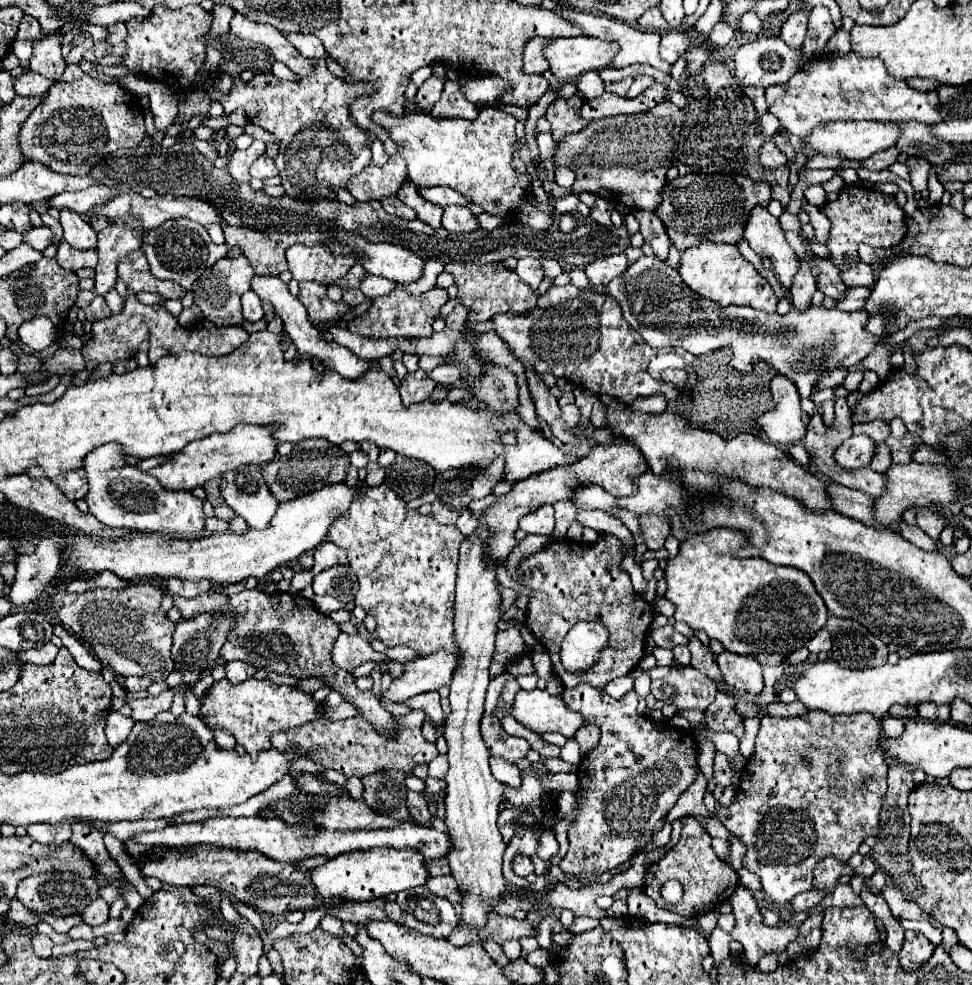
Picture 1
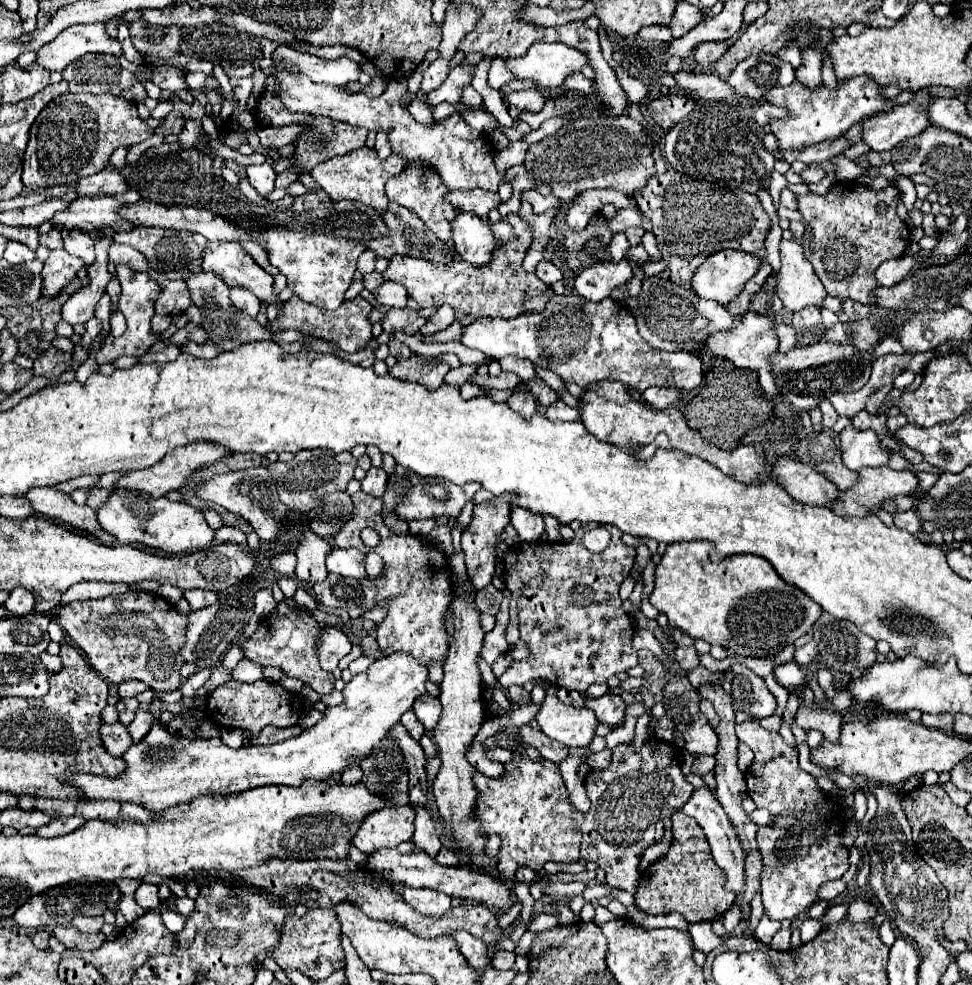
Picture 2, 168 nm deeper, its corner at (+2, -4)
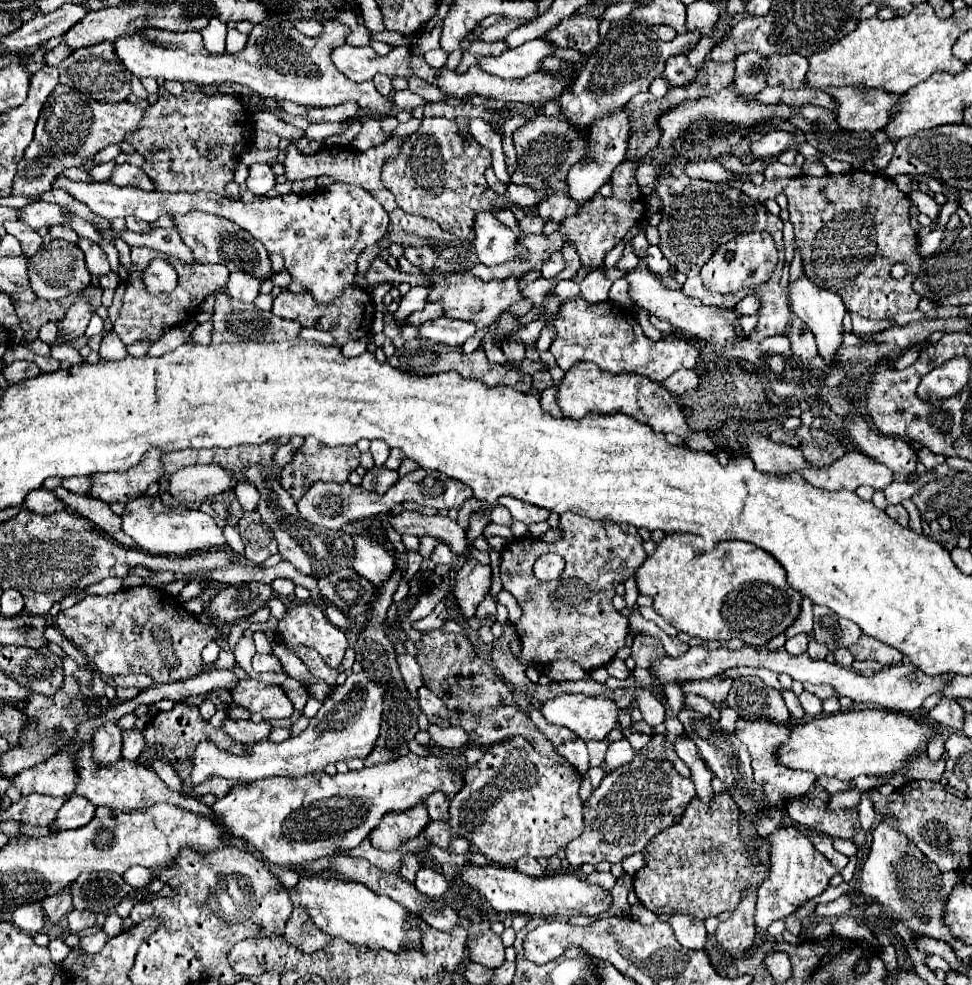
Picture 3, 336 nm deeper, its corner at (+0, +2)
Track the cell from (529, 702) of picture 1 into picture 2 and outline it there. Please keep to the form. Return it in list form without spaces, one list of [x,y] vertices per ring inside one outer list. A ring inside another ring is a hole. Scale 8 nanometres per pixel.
[[[552,685],[547,687],[545,692],[545,700],[537,714],[539,728],[547,736],[569,748],[589,746],[599,724],[595,712],[589,712],[589,708],[575,708],[563,704],[557,698],[555,687]]]

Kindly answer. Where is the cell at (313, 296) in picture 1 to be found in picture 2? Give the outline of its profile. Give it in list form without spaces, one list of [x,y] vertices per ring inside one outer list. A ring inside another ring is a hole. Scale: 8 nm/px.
[[[291,296],[291,300],[287,300],[283,304],[281,316],[277,316],[273,322],[269,322],[269,330],[283,332],[287,328],[297,328],[311,336],[317,336],[317,338],[323,338],[329,342],[337,342],[345,352],[357,352],[357,350],[363,350],[365,344],[373,338],[371,322],[369,322],[371,310],[373,310],[373,306],[367,300],[363,300],[363,296],[355,296],[353,300],[347,300],[341,308],[337,308],[333,312],[313,308],[313,304],[303,304],[303,300],[297,300],[297,296]]]

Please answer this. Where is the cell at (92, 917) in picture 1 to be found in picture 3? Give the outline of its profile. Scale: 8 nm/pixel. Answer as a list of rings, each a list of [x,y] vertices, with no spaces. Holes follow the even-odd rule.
[[[73,910],[73,912],[69,912],[67,920],[69,920],[71,932],[81,932],[95,924],[95,914],[87,912],[87,910]]]

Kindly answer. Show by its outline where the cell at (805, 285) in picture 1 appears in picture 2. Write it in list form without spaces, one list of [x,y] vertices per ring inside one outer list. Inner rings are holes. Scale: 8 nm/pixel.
[[[805,308],[801,312],[795,312],[793,320],[791,320],[791,326],[799,334],[797,348],[817,344],[821,340],[821,332],[825,330],[821,312],[817,312],[817,308]]]

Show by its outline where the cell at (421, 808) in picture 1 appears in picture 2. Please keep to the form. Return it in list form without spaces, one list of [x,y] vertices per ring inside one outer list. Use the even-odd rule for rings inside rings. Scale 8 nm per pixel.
[[[415,806],[415,810],[417,810],[417,818],[415,818],[413,842],[429,856],[435,856],[439,852],[439,838],[437,838],[437,832],[433,828],[433,820],[429,816],[429,810],[417,808],[417,806]]]

